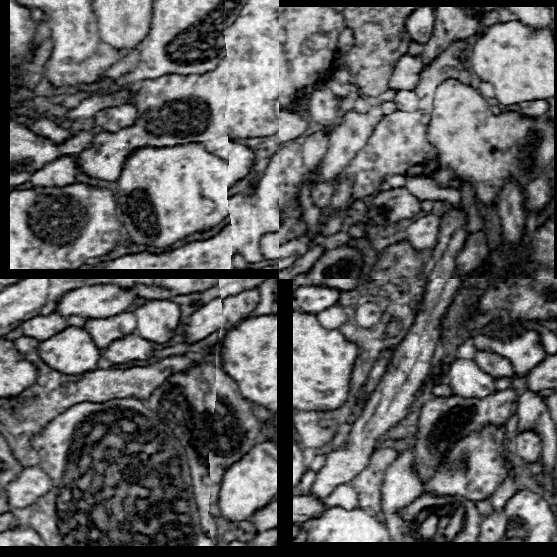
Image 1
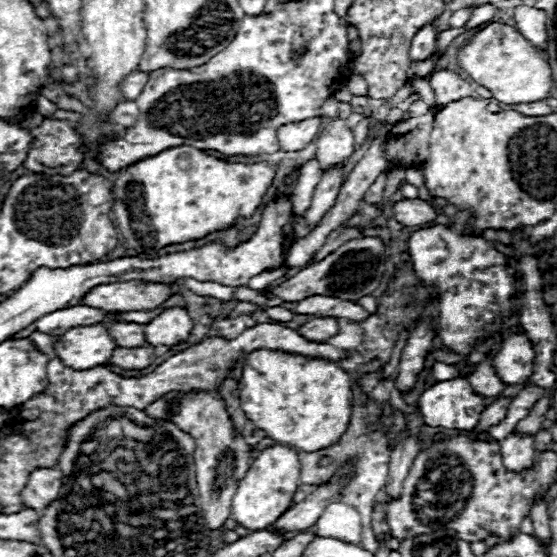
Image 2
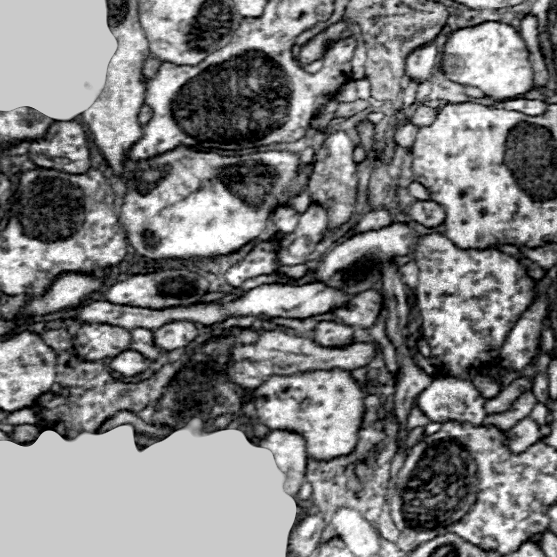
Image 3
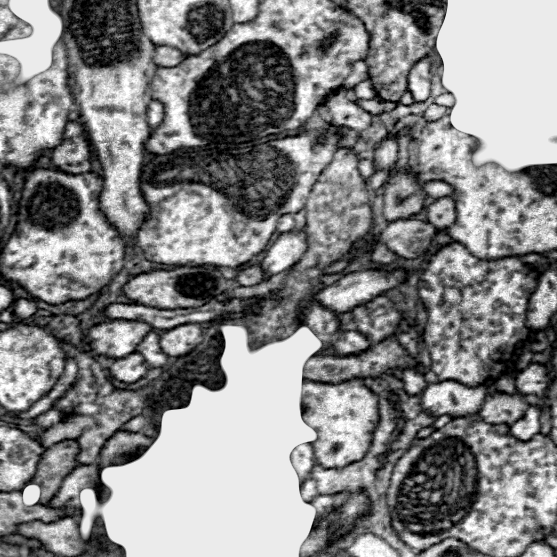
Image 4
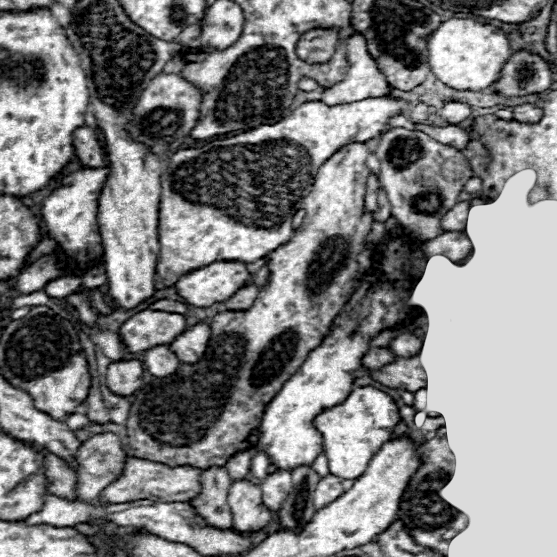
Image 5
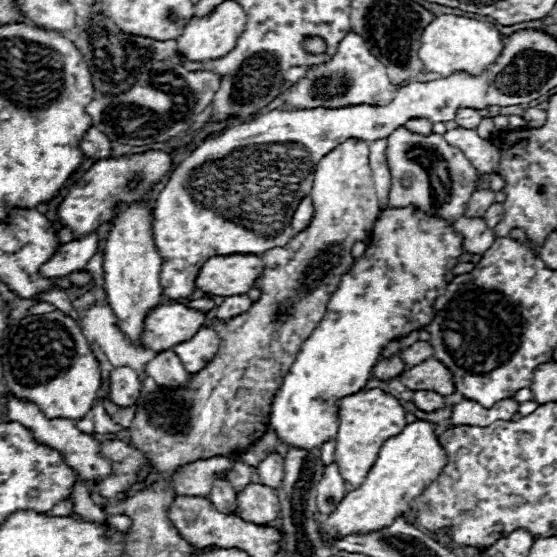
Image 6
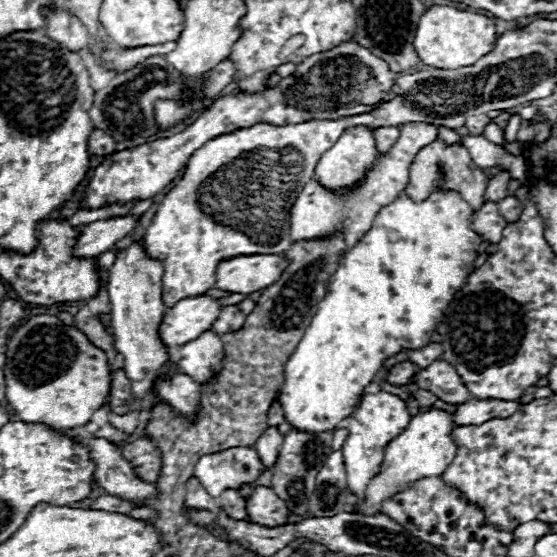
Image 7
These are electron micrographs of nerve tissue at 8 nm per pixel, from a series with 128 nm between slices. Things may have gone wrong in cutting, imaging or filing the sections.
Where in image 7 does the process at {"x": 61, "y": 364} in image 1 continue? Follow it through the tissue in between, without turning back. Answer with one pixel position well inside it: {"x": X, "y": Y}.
{"x": 192, "y": 317}

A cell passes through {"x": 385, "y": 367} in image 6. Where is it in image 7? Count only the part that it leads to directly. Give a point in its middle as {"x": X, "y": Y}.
{"x": 401, "y": 375}

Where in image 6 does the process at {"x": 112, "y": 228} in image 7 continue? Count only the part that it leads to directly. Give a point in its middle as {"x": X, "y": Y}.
{"x": 71, "y": 257}

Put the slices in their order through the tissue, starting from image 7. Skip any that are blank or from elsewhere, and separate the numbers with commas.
7, 6, 5, 4, 3, 2, 1

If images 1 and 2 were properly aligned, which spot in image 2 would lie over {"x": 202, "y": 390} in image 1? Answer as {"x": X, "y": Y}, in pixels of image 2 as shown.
{"x": 204, "y": 389}

